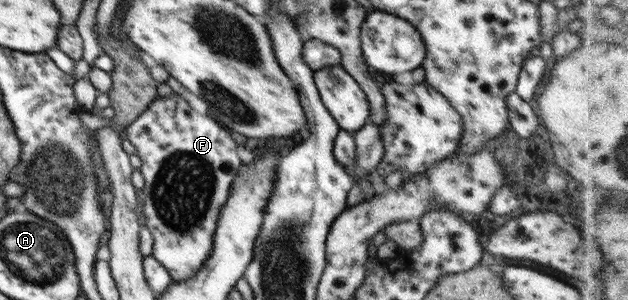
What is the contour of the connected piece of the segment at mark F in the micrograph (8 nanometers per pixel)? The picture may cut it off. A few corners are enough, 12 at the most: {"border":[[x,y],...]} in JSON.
{"border":[[178,93],[126,131],[142,223],[174,281],[210,257],[243,166]]}

